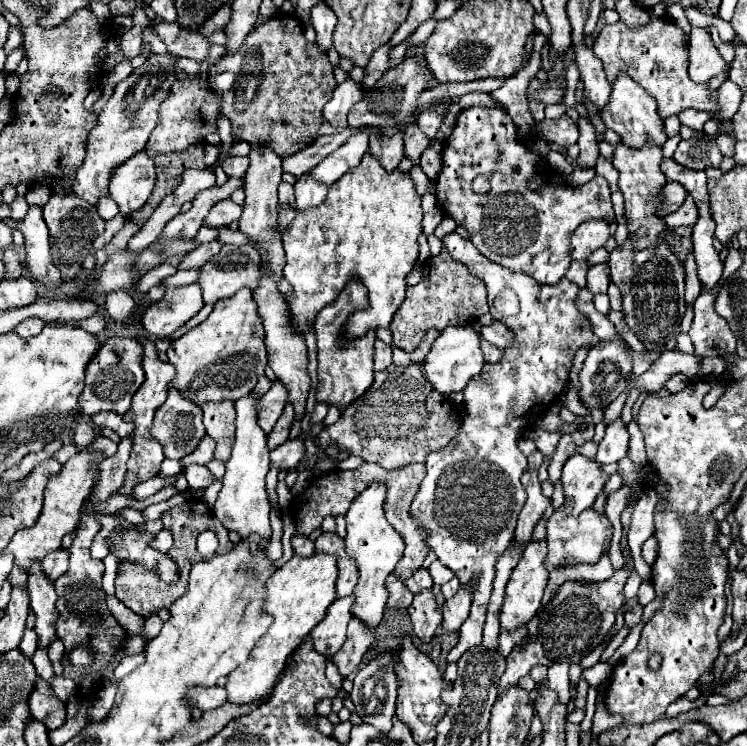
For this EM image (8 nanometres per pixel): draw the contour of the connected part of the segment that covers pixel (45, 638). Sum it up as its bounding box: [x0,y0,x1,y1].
[28,564,56,648]

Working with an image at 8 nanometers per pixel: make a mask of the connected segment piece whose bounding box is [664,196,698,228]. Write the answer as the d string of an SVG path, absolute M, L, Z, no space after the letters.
M688 196L684 206L672 214L668 214L666 218L666 224L668 228L678 228L678 226L694 226L696 220L698 220L698 210L696 210L696 204L694 200Z

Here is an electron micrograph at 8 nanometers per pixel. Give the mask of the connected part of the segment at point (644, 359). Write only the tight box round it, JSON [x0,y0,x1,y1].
[630,352,658,378]

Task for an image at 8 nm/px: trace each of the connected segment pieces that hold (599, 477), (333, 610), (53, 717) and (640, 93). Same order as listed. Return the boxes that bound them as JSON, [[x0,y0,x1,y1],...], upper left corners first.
[[562,454,608,514],[310,596,354,658],[28,678,66,730],[600,76,668,148]]

